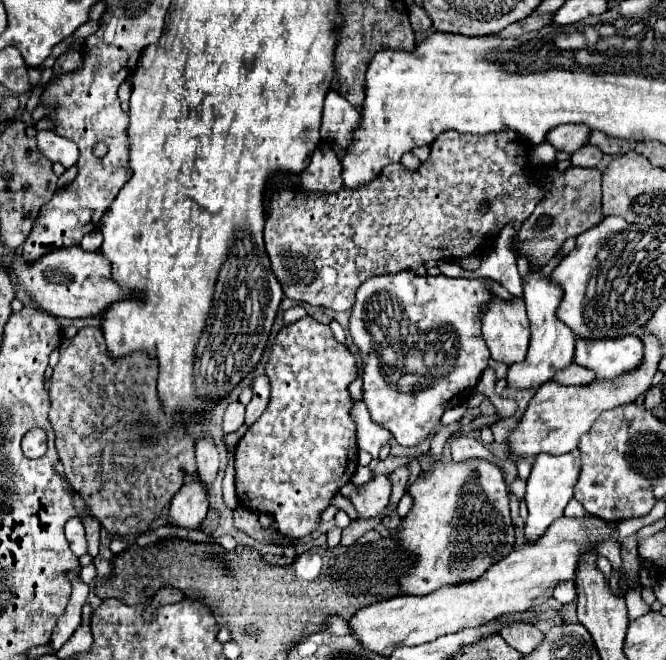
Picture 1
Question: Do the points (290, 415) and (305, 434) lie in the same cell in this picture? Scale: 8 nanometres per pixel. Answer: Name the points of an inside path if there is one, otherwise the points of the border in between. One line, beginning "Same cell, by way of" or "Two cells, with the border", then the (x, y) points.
Same cell, by way of (291, 425)

